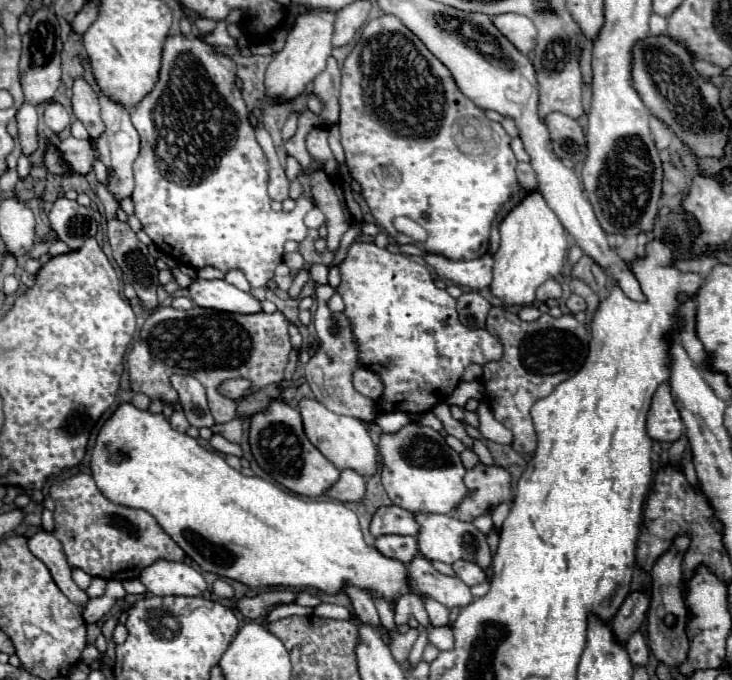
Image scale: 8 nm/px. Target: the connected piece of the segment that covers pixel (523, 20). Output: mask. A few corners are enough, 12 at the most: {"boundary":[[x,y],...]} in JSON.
{"boundary":[[517,13],[493,17],[495,27],[525,55],[537,45],[531,19]]}

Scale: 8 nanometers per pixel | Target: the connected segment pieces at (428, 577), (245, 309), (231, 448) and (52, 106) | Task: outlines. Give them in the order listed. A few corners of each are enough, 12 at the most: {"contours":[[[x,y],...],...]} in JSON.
{"contours":[[[419,555],[407,565],[413,591],[445,607],[473,601],[459,577]],[[195,279],[189,297],[195,305],[259,313],[251,295],[223,279]],[[225,441],[217,443],[217,451],[223,455],[243,457],[237,443]],[[61,103],[45,105],[43,121],[53,133],[69,125]]]}

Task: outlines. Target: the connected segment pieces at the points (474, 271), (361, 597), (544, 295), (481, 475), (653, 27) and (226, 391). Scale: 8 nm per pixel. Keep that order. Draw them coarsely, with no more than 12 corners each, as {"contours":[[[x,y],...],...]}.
{"contours":[[[427,255],[435,271],[463,287],[483,289],[493,281],[493,257],[453,261]],[[345,585],[345,595],[353,603],[353,611],[365,621],[375,625],[385,643],[389,637],[379,623],[377,609],[361,589]],[[555,279],[537,289],[537,301],[559,299],[561,285]],[[477,463],[463,477],[461,521],[513,501],[511,473]],[[651,15],[649,31],[653,37],[667,33],[667,19]],[[247,379],[225,381],[219,387],[223,395],[239,401],[247,395],[251,383]]]}

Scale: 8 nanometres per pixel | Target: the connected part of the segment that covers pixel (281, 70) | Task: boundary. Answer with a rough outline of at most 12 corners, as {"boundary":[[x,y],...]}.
{"boundary":[[305,9],[265,87],[291,99],[325,69],[335,11]]}

